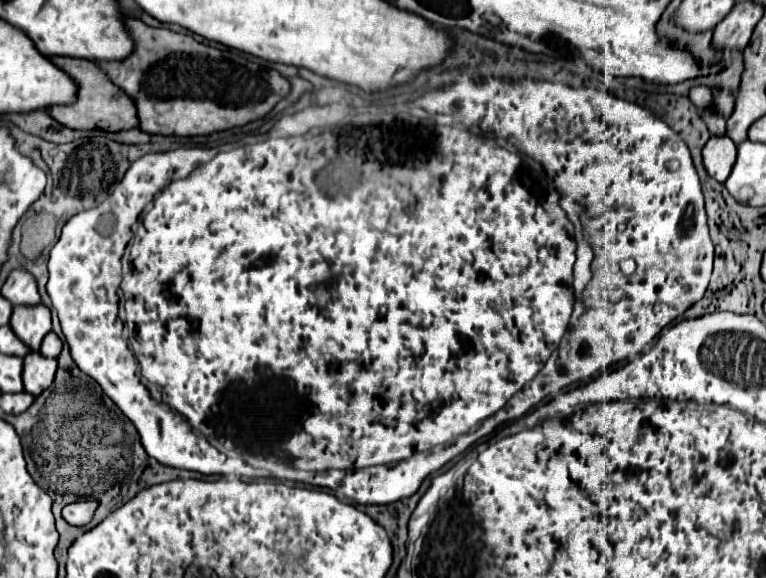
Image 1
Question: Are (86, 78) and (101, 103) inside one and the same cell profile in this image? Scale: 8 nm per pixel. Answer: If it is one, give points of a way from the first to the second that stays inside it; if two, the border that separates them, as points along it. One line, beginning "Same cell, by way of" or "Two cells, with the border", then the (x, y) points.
Same cell, by way of (92, 91)

